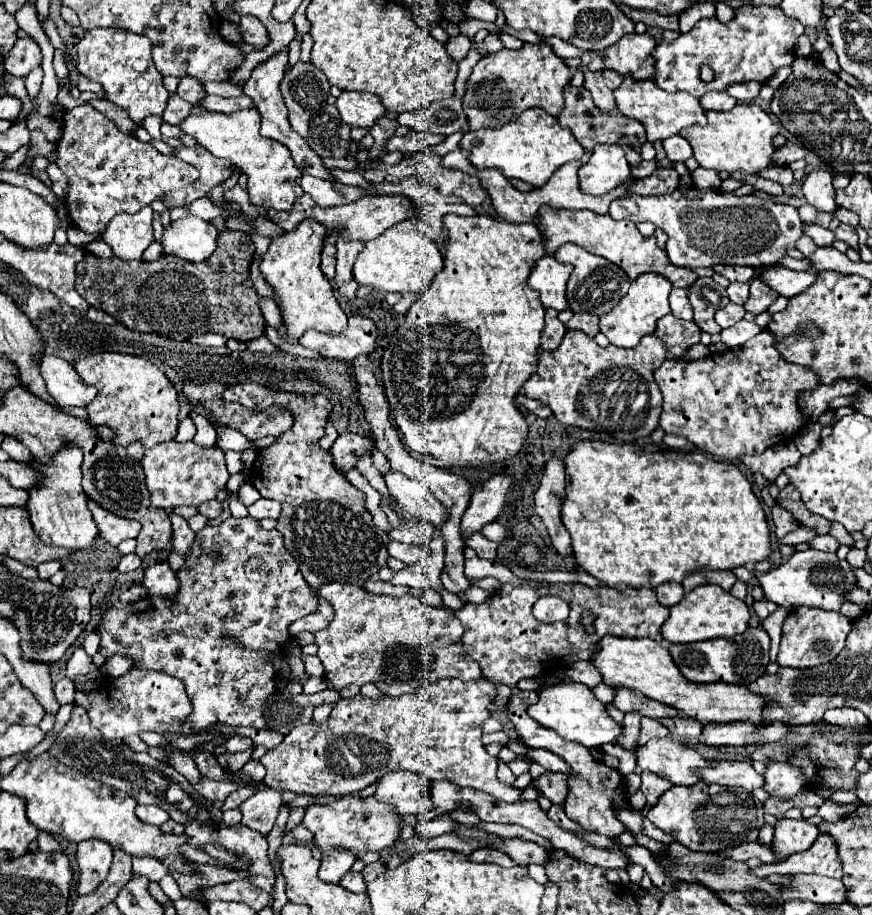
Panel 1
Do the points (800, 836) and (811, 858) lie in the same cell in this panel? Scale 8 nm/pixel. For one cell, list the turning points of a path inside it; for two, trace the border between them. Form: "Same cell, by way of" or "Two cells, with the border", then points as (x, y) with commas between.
Two cells, with the border (780, 859), (789, 858), (794, 853), (806, 851), (806, 849), (809, 849), (814, 844), (818, 835), (821, 834)

